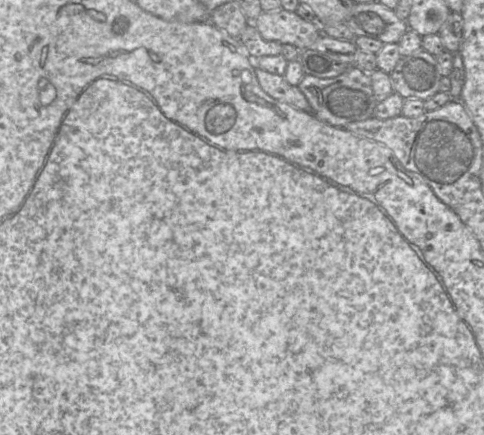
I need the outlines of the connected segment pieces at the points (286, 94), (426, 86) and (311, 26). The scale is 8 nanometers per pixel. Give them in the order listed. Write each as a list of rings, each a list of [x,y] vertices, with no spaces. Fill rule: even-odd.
[[[261,68],[256,75],[262,89],[273,98],[289,103],[304,111],[311,111],[310,104],[298,86],[291,85],[283,75],[270,73]]]
[[[424,49],[402,56],[390,73],[393,92],[423,101],[440,92],[441,77],[435,56]]]
[[[283,8],[263,11],[252,22],[265,40],[291,44],[300,51],[310,48],[322,34],[316,22],[303,19],[295,11]]]

